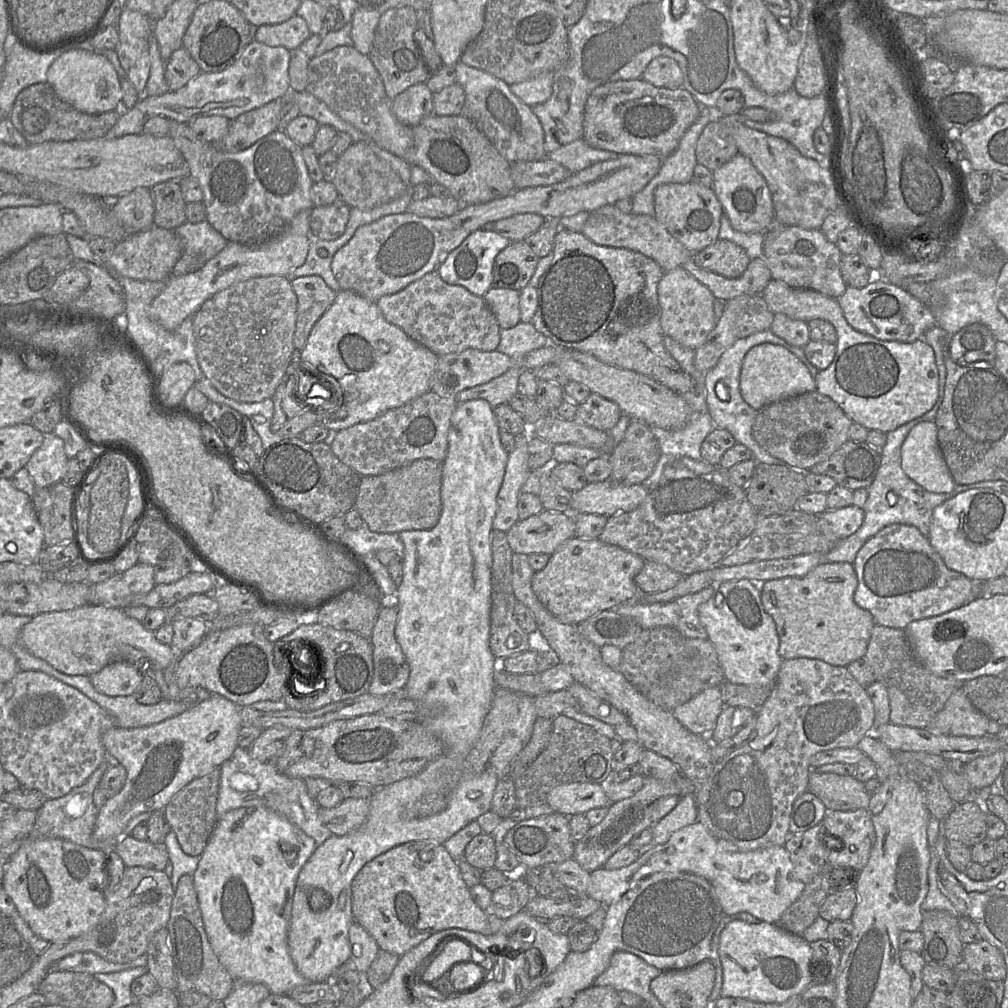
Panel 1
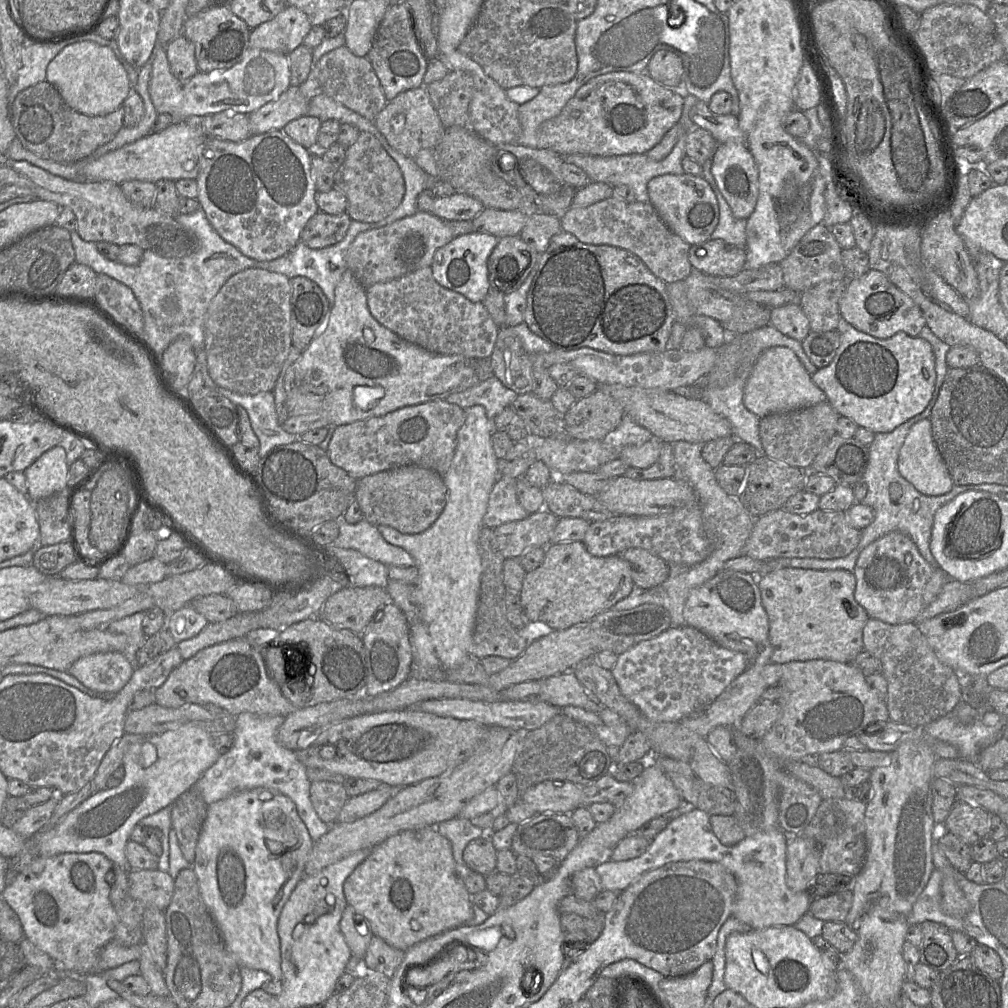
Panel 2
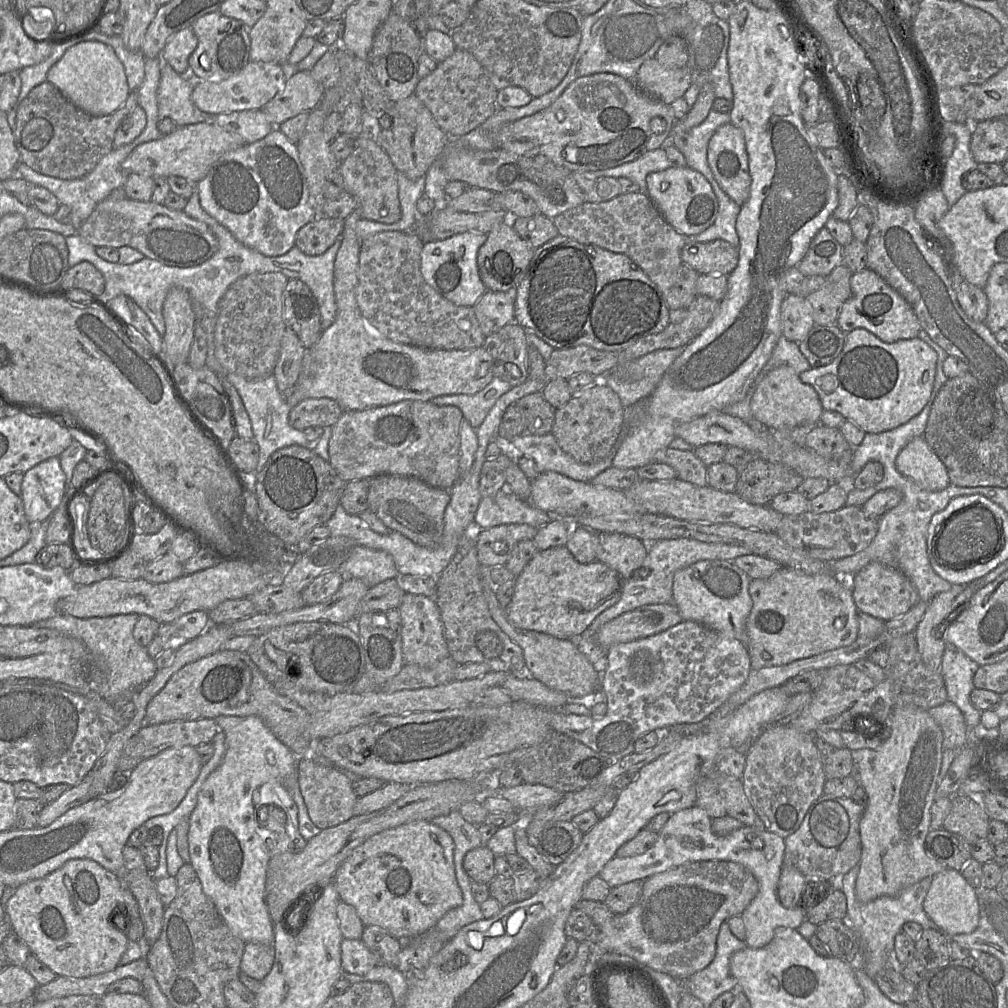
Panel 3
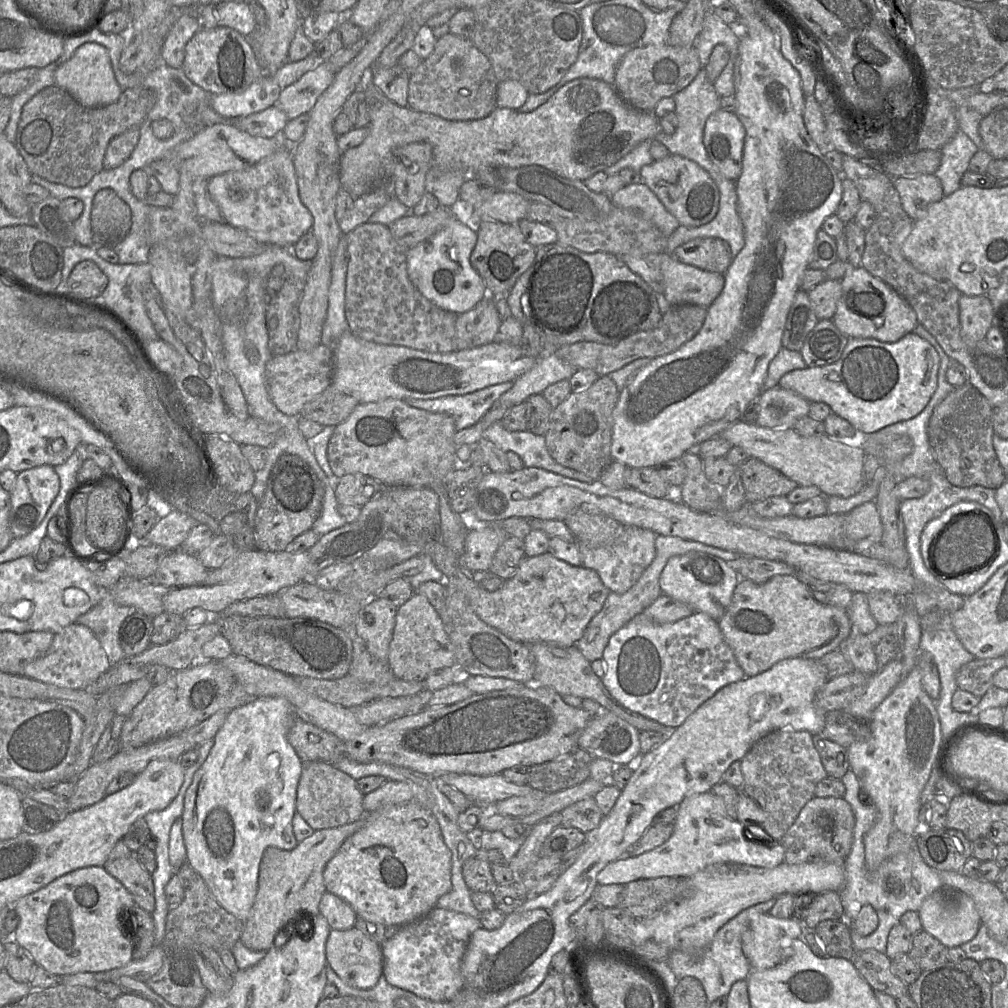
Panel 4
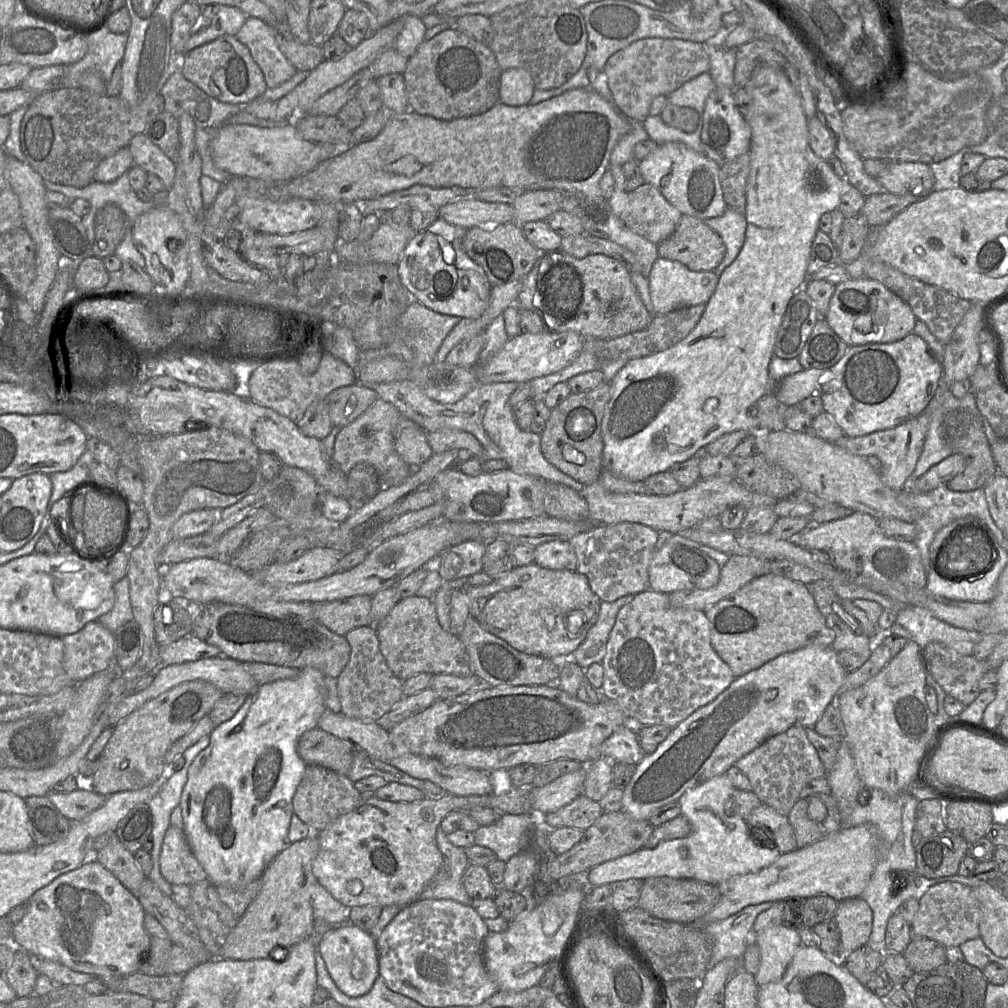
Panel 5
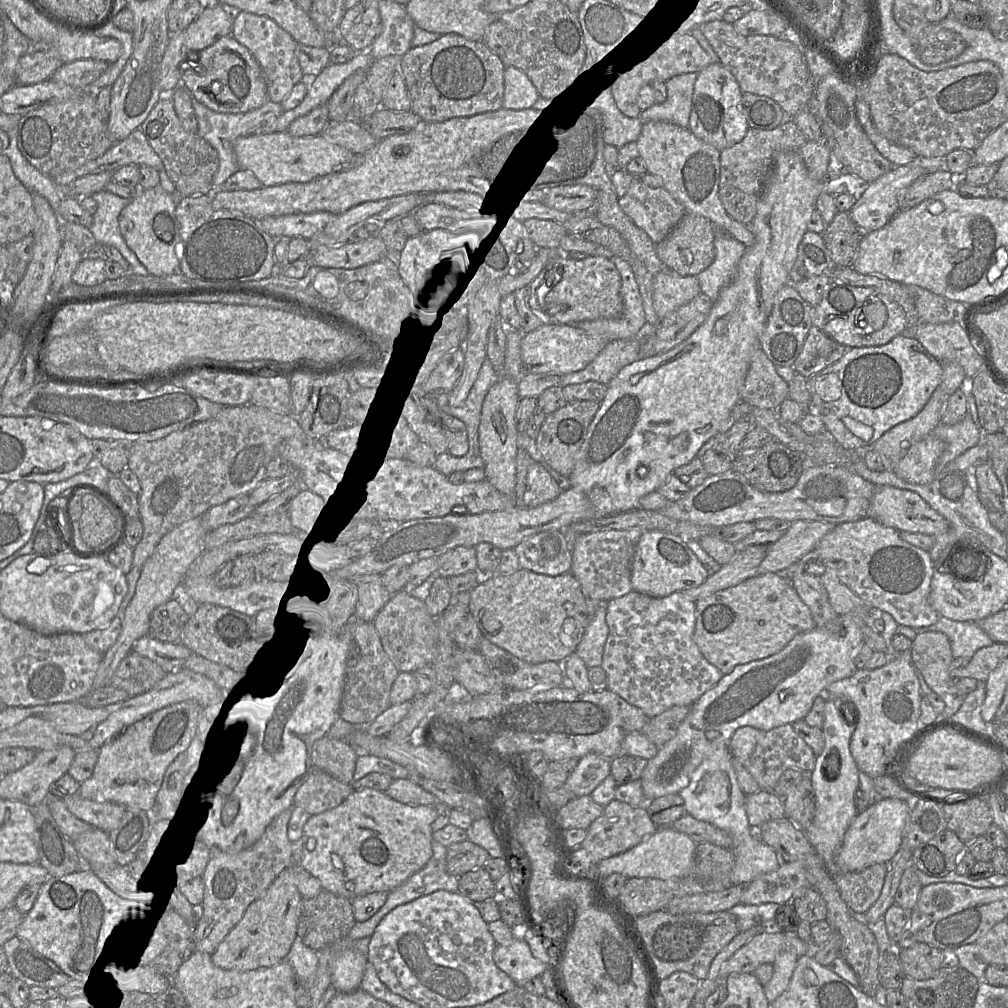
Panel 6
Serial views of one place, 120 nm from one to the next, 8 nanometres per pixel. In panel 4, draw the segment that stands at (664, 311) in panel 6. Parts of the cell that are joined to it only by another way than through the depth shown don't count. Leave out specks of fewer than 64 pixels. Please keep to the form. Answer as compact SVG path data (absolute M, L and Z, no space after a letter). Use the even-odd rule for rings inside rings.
M673 255L661 264L663 296L670 306L692 304L708 307L721 294L723 273L709 272L677 260Z

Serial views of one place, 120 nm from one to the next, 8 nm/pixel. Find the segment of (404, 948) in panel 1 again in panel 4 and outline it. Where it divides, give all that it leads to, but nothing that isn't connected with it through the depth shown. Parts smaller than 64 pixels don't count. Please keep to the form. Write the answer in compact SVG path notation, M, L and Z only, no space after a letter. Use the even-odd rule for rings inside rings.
M414 800L390 804L363 815L365 823L347 838L323 871L326 891L347 902L356 914L385 926L413 923L451 890L451 851L430 811Z

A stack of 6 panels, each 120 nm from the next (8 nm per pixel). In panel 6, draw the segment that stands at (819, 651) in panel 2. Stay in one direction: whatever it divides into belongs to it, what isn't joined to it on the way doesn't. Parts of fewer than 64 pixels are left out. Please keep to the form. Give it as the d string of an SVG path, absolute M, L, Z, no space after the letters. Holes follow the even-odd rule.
M766 573L695 601L694 641L705 659L727 675L737 666L780 652L797 634L815 629L809 607L782 573Z

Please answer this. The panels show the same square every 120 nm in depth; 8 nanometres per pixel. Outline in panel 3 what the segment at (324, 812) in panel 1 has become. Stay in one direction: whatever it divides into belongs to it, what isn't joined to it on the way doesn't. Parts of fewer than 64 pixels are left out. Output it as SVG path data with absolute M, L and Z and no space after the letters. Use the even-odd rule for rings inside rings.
M386 782L379 789L358 797L354 805L354 816L370 814L394 803L413 786Z

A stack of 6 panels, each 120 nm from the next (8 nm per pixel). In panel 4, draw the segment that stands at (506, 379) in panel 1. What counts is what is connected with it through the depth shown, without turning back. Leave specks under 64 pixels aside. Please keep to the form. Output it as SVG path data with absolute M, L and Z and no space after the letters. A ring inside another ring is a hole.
M503 382L464 395L436 399L405 398L403 401L414 408L452 416L456 430L460 431L475 425L499 397L512 387L513 382Z

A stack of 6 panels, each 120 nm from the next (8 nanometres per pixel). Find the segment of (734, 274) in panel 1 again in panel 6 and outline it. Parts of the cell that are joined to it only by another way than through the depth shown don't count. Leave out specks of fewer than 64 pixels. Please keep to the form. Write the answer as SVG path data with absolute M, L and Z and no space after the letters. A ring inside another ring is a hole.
M686 212L671 232L656 244L656 254L666 268L681 276L697 276L708 268L715 258L716 227L701 215Z

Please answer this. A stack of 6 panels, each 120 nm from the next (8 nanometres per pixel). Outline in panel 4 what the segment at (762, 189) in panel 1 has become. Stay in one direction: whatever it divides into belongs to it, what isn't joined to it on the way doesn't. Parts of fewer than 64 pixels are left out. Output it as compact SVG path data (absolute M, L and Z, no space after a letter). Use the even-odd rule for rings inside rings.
M719 109L706 120L703 144L708 157L727 179L735 181L742 171L746 131L734 112Z

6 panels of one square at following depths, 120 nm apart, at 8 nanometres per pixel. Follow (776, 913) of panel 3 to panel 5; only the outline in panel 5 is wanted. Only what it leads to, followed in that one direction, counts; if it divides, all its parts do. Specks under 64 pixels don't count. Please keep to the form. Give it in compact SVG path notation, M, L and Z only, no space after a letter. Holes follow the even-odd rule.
M726 773L715 776L696 787L688 789L677 800L681 808L681 815L685 816L692 826L692 832L688 836L661 842L654 848L642 847L631 854L603 862L587 871L587 885L595 887L628 879L645 880L663 876L694 879L718 885L720 882L734 876L757 872L768 867L775 862L781 853L769 842L762 840L756 831L752 831L739 814L728 814L726 812L725 804L733 797L734 790L735 788L729 781ZM785 923L768 927L756 934L752 931L752 941L758 945L761 954L758 972L754 975L759 987L781 979L797 949L802 945L798 928Z

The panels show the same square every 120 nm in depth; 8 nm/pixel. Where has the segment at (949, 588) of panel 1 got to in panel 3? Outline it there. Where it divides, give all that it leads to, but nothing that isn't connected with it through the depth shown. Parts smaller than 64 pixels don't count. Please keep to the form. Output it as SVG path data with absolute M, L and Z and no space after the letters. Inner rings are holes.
M871 562L854 573L850 585L858 611L884 621L902 616L918 602L918 593L904 573L880 562Z

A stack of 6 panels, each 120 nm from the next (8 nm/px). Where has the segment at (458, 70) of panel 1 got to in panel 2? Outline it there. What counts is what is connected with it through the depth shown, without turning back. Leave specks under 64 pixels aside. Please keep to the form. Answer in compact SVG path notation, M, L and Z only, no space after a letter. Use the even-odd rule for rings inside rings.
M458 49L450 53L440 52L438 59L449 71L461 70L470 73L474 80L474 92L469 104L469 125L479 136L492 145L516 144L521 135L521 125L518 118L519 104L511 101L506 90L497 82L487 76L483 68Z

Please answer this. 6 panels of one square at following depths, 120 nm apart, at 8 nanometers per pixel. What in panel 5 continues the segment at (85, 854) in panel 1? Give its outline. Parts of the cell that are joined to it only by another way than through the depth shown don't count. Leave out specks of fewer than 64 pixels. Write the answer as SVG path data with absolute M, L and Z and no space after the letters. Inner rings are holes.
M88 859L80 867L58 876L27 901L28 909L24 917L13 925L15 946L28 954L59 962L73 971L99 978L125 977L138 971L150 947L150 938L144 928L145 910L141 903L95 859Z

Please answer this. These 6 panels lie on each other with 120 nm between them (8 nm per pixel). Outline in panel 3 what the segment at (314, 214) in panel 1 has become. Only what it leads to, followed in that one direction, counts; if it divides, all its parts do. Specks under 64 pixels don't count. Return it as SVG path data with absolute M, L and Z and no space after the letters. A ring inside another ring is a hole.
M316 217L298 231L295 245L309 256L323 254L342 234L343 228L343 219Z

